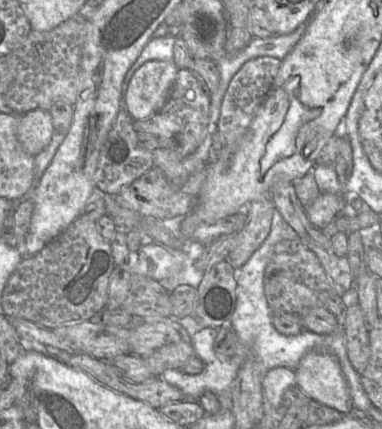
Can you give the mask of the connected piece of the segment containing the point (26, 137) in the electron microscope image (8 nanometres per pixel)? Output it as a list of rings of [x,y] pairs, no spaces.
[[[34,109],[17,115],[17,138],[30,155],[39,154],[51,141],[55,131],[49,110]]]

